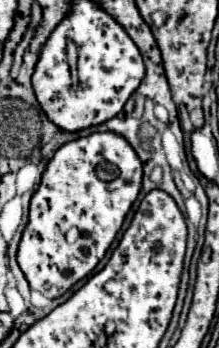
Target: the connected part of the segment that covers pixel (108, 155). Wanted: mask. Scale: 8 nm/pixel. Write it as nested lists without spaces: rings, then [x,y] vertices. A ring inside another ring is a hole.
[[[96,133],[62,145],[60,151],[54,153],[52,163],[46,165],[40,189],[32,195],[30,221],[17,251],[18,265],[30,289],[48,299],[56,299],[84,279],[112,245],[140,187],[142,165],[124,137],[116,133]],[[102,163],[106,163],[106,169],[100,169]],[[70,227],[80,231],[74,243],[66,239]]]

